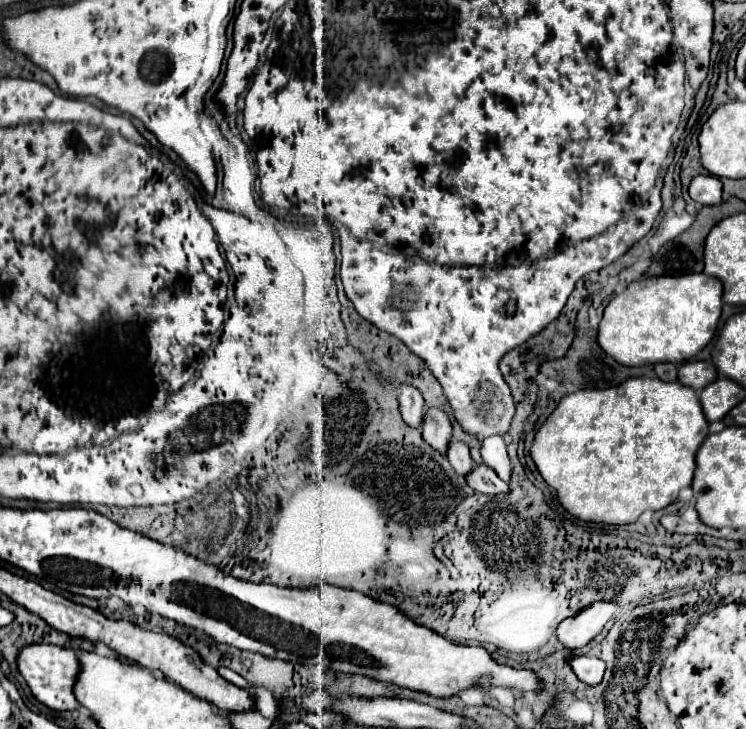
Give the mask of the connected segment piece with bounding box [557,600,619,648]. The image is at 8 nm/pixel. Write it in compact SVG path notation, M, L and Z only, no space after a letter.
M595 602L575 616L569 616L559 624L557 638L567 648L583 648L591 642L605 626L605 622L619 610L617 602Z

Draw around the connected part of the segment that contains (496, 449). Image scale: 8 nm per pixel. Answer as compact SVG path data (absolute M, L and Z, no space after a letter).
M489 436L489 440L483 440L481 456L483 456L483 462L489 464L489 468L493 468L501 480L505 482L511 480L513 466L511 466L511 458L507 454L507 448L501 436Z

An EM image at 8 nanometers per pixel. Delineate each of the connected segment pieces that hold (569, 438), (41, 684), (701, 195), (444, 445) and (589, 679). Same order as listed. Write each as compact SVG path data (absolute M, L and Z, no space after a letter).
M629 378L605 390L567 394L535 434L531 458L543 480L557 490L563 508L579 520L631 524L645 510L663 510L693 482L695 454L709 434L709 422L693 388L659 378Z
M33 644L21 650L17 664L21 676L27 680L33 696L41 704L49 706L51 710L63 710L63 712L71 712L79 708L79 700L75 698L73 688L77 684L77 676L81 674L81 662L75 650L59 648L51 644Z
M695 176L689 186L689 196L701 206L713 206L723 202L723 184L717 176Z
M429 408L425 412L425 420L423 420L423 440L433 446L437 452L441 454L447 454L447 448L449 448L449 440L451 440L451 422L447 418L447 414L439 408Z
M571 656L569 658L571 670L577 674L577 678L589 686L595 686L601 682L603 672L605 672L605 662L597 660L595 656Z

